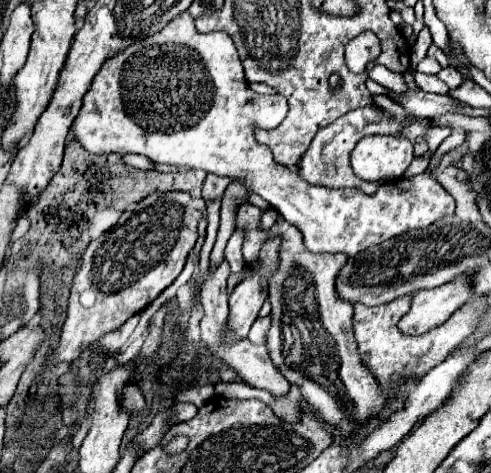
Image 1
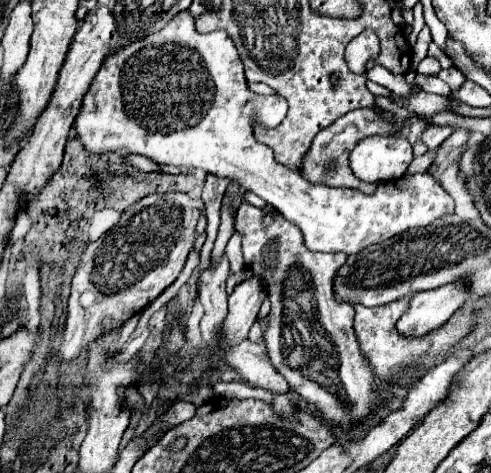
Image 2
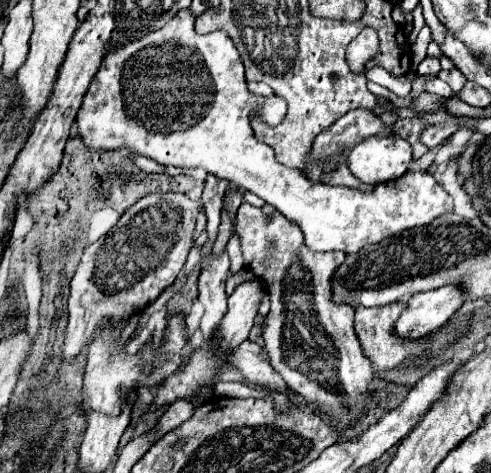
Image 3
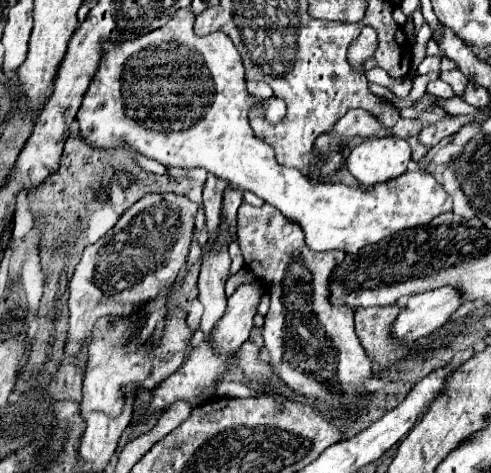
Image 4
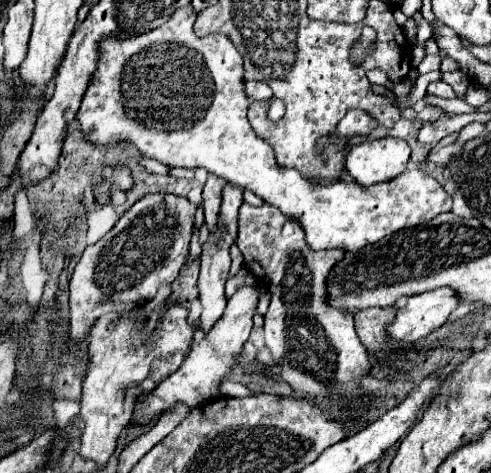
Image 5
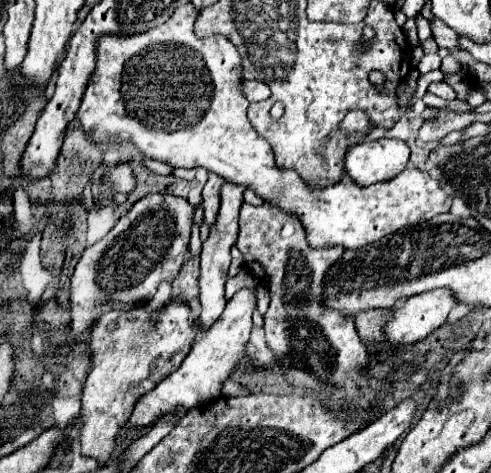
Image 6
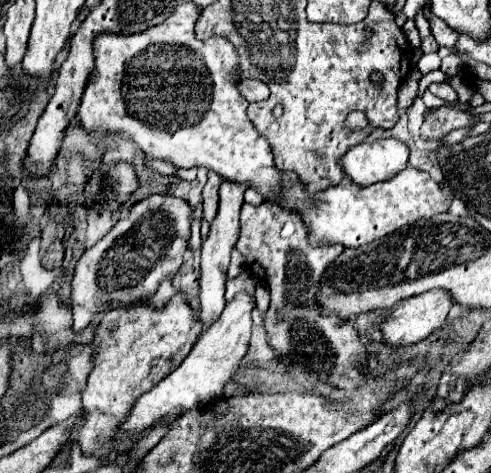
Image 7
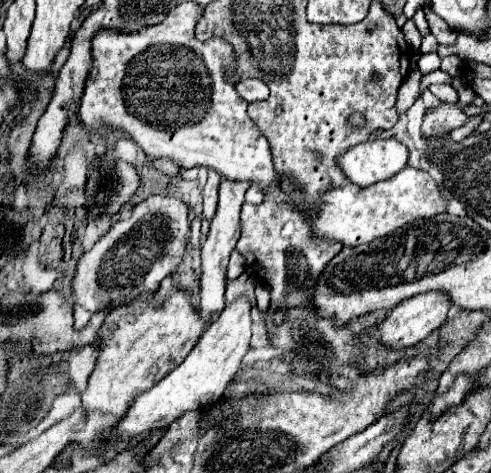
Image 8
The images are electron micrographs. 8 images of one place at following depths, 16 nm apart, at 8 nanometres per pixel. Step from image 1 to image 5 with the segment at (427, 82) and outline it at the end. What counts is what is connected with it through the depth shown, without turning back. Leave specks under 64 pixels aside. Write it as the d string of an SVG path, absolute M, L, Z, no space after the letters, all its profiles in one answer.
M436 80L436 82L430 82L428 84L428 94L434 94L434 96L440 96L440 98L454 98L454 90L444 82L444 80Z

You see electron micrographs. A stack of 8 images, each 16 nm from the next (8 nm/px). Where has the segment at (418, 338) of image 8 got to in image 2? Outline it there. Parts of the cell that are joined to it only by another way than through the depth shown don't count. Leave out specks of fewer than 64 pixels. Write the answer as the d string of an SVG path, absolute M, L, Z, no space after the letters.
M464 280L428 292L416 292L416 296L410 298L408 312L398 320L396 328L406 336L422 336L444 324L468 298L470 292Z

